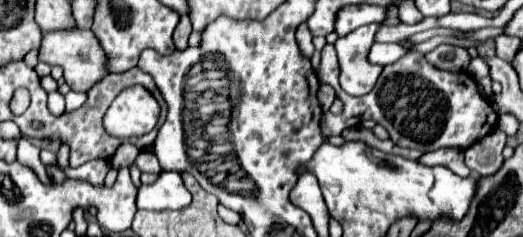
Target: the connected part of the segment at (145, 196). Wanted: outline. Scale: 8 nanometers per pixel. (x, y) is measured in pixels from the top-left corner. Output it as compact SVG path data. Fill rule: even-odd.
M161 172L153 184L141 184L137 208L181 210L191 204L191 194L177 172Z

